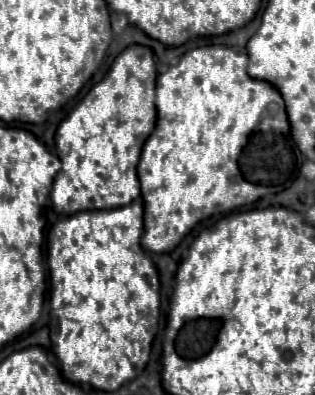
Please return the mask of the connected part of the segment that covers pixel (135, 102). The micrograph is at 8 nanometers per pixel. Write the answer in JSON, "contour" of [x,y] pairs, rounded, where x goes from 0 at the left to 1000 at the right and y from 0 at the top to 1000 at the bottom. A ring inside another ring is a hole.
{"contour":[[[416,114],[365,149],[340,195],[187,316],[175,362],[197,423],[162,478],[162,509],[187,544],[232,544],[270,529],[365,529],[441,504],[435,413],[498,301],[492,205],[486,129],[454,114]]]}

